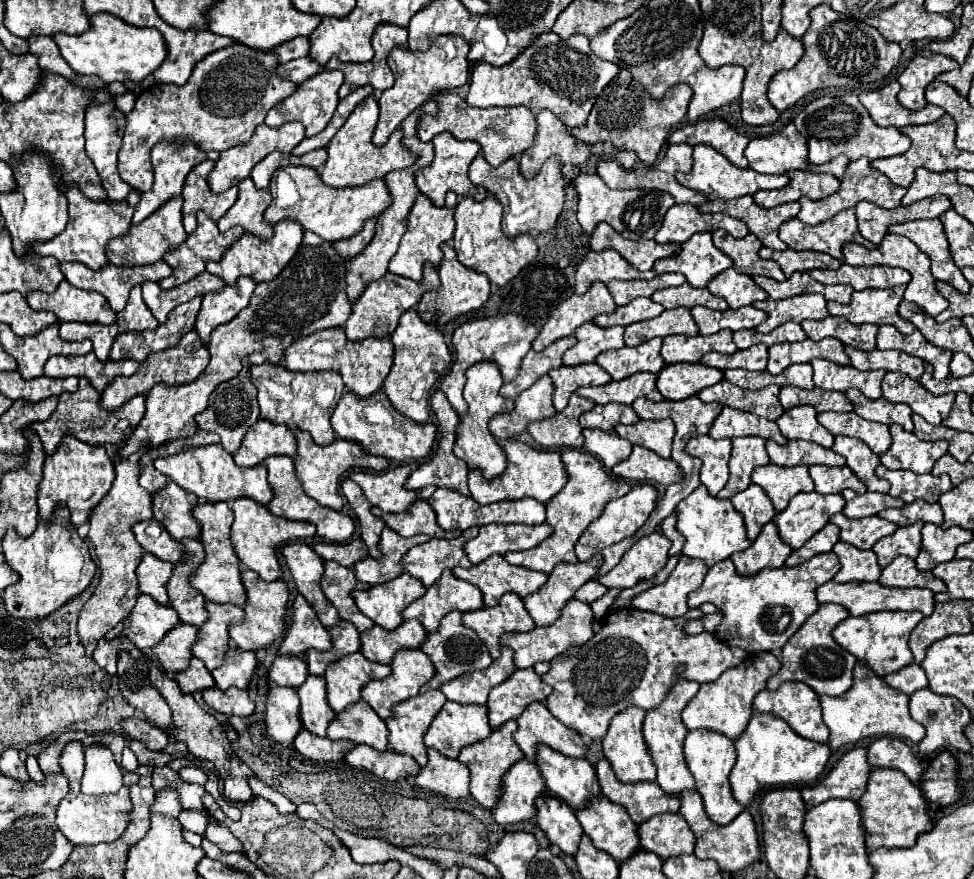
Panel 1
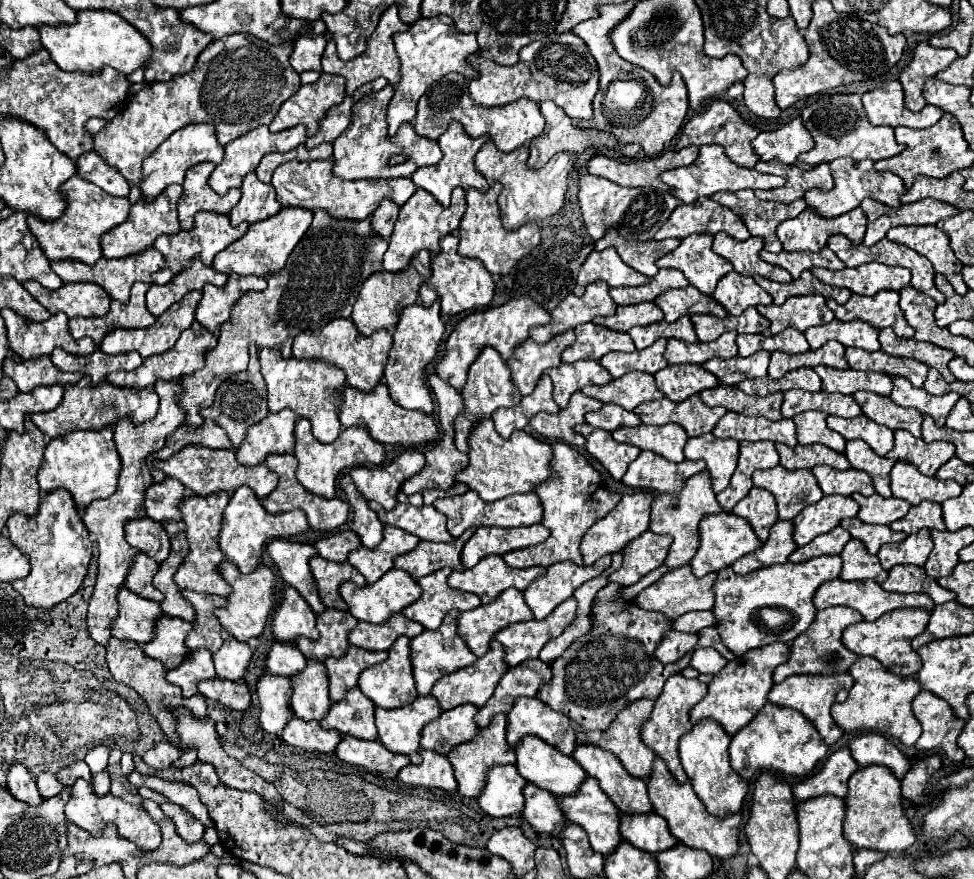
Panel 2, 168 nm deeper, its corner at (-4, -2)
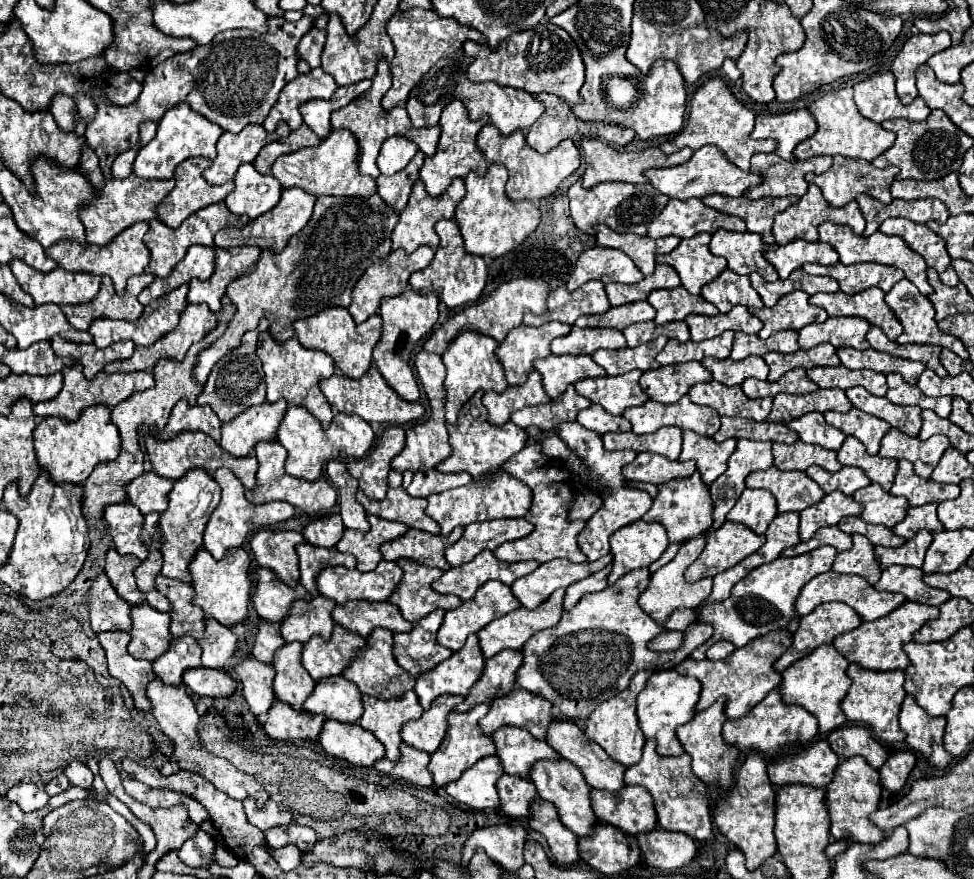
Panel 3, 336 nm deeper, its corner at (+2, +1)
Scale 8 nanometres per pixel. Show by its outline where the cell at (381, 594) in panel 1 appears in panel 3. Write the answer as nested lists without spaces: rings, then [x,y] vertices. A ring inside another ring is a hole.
[[[381,561],[373,571],[361,573],[347,567],[327,567],[317,575],[317,591],[337,603],[345,601],[387,601],[387,597],[401,581],[403,571],[397,563]]]

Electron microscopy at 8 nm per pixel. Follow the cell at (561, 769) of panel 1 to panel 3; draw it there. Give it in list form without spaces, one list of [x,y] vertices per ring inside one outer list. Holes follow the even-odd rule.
[[[501,727],[491,735],[501,767],[507,775],[527,777],[529,769],[539,759],[559,759],[559,755],[541,739],[535,739],[525,729]]]

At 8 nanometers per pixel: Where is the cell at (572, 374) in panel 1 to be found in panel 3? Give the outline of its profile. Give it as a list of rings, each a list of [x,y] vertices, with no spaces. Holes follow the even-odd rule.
[[[549,355],[545,359],[537,359],[533,367],[541,373],[545,393],[551,399],[559,397],[567,385],[579,379],[605,375],[605,369],[601,369],[589,355]]]

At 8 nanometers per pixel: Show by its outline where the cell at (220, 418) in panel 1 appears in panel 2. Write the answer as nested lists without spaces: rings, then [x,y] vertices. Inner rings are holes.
[[[251,346],[249,368],[245,372],[239,372],[239,374],[231,376],[231,380],[225,380],[219,386],[215,402],[209,408],[205,408],[201,412],[201,416],[209,418],[209,420],[215,420],[215,424],[219,424],[227,432],[233,448],[239,448],[239,444],[243,442],[243,438],[247,434],[247,428],[253,426],[253,424],[257,424],[259,420],[263,420],[263,416],[267,416],[267,414],[269,414],[269,410],[267,410],[267,388],[265,388],[261,370],[259,370],[257,348]]]

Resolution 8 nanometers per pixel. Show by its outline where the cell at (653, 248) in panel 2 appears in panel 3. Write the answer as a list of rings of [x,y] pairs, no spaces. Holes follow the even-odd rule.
[[[597,225],[597,245],[601,247],[611,247],[611,249],[621,249],[625,255],[629,255],[637,267],[643,271],[643,275],[651,275],[655,269],[655,257],[659,253],[669,253],[679,245],[679,237],[669,235],[665,239],[651,239],[651,237],[639,237],[639,235],[629,235],[629,233],[615,233],[607,225]]]

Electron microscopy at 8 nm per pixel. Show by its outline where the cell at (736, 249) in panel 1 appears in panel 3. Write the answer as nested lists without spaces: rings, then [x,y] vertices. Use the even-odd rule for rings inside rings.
[[[719,229],[709,245],[711,253],[717,257],[725,257],[729,261],[729,269],[739,275],[759,273],[765,281],[777,281],[779,275],[775,267],[763,257],[767,245],[757,237],[757,233],[733,233],[727,229]]]

